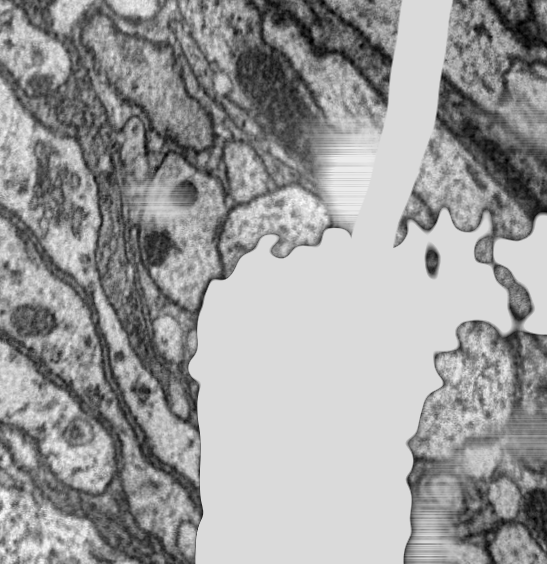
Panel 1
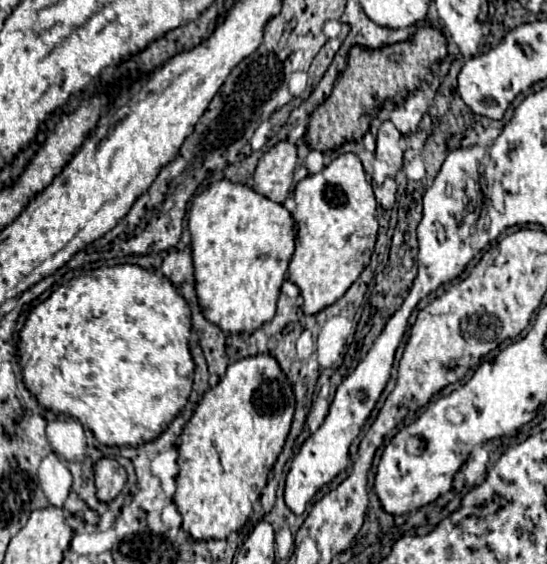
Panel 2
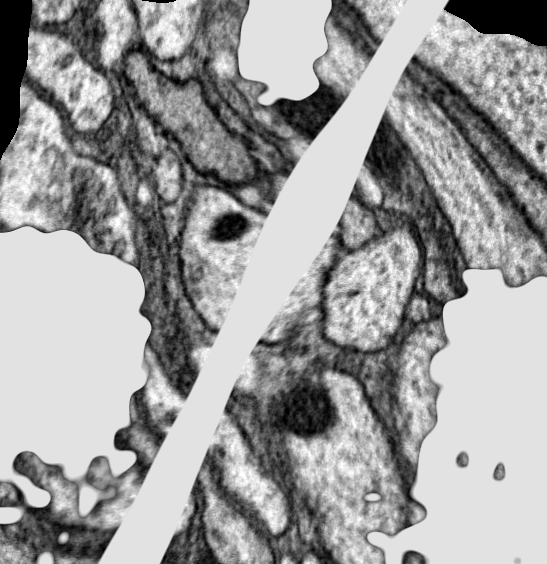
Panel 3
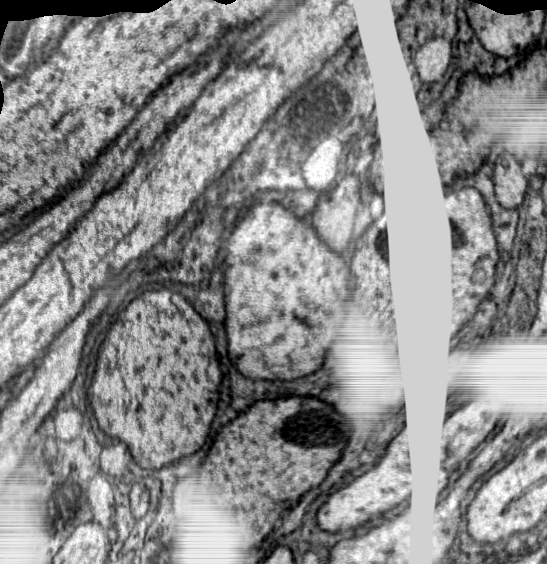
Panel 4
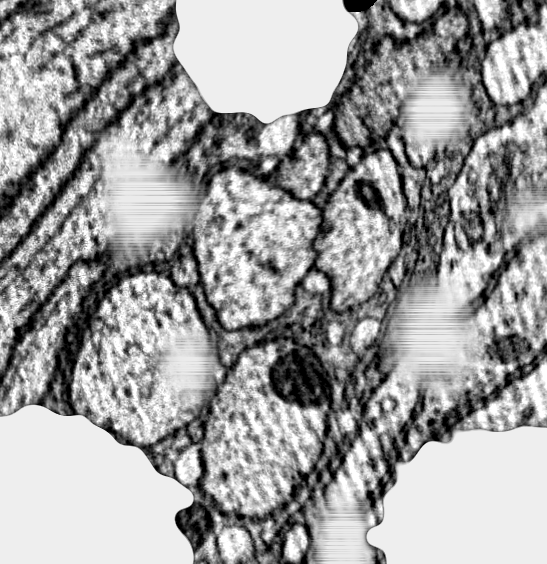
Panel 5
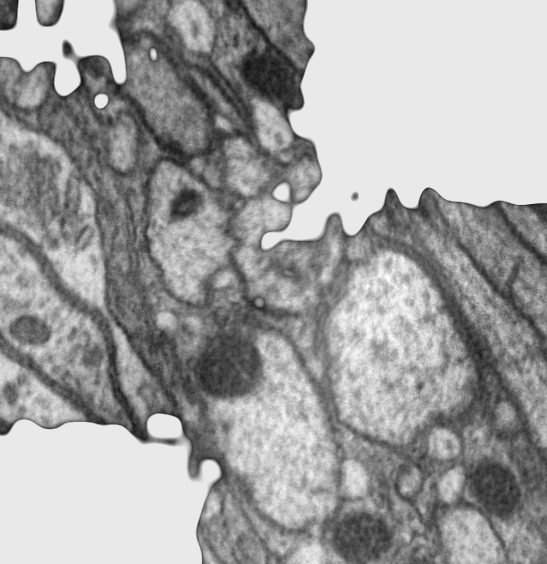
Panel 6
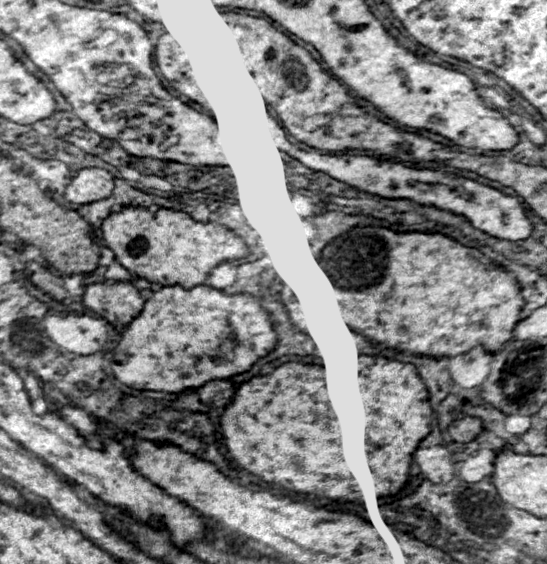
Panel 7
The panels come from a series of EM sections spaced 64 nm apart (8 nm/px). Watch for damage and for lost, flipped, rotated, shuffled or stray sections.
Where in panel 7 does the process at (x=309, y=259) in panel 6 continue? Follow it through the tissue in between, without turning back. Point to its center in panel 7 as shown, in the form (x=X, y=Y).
(x=174, y=344)

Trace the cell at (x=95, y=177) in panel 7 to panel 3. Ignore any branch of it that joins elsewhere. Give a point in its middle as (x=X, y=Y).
(x=167, y=176)

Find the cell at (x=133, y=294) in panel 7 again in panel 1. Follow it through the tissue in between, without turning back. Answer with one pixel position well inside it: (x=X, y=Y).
(x=247, y=180)

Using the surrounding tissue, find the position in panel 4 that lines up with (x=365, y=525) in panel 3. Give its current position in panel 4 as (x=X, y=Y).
(x=230, y=505)

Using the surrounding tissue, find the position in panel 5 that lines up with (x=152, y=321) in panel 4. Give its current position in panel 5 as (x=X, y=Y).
(x=126, y=306)

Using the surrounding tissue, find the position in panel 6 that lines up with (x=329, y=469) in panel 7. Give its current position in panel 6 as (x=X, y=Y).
(x=433, y=347)

